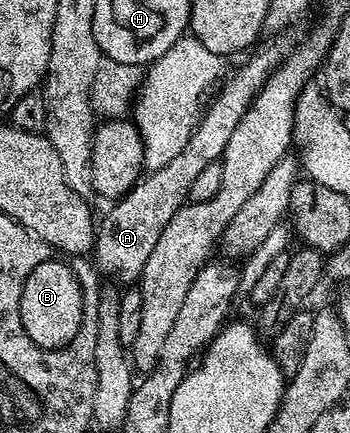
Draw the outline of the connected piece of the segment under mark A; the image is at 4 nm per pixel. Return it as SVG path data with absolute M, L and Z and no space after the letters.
M281 37L270 38L267 41L269 43L248 63L243 64L231 79L224 80L226 83L221 92L213 100L208 100L203 118L194 128L193 135L179 157L171 157L167 165L150 170L138 179L126 195L122 195L110 206L113 208L102 219L100 216L95 231L95 266L102 276L110 275L115 282L125 283L121 285L133 285L140 280L143 265L147 265L147 257L151 257L163 229L167 229L167 221L171 221L171 217L175 217L175 213L179 213L179 209L189 202L191 184L196 175L206 165L220 160L221 154L227 149L227 141L231 141L231 133L235 133L239 121L243 121L243 113L247 113L253 98L261 91L261 86L284 61L287 48L283 40Z

